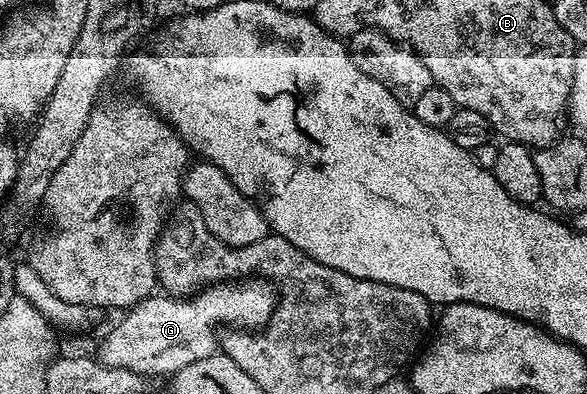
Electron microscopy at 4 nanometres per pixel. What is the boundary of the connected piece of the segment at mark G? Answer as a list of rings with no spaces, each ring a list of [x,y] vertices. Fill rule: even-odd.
[[[235,282],[230,286],[212,286],[210,288],[203,289],[202,292],[192,295],[190,298],[180,298],[170,294],[152,294],[147,299],[136,304],[134,308],[130,309],[126,313],[127,316],[103,341],[99,344],[99,353],[97,353],[97,359],[100,364],[104,364],[107,368],[120,368],[121,370],[129,370],[135,372],[137,375],[144,378],[150,378],[150,376],[164,376],[164,378],[170,378],[174,376],[177,370],[181,370],[185,366],[189,366],[189,362],[201,362],[201,358],[209,358],[210,356],[216,355],[217,352],[217,336],[215,340],[215,331],[218,330],[219,324],[231,324],[232,329],[235,330],[259,330],[264,326],[270,325],[271,317],[275,315],[275,305],[277,303],[276,297],[273,295],[272,289],[268,287],[266,283],[263,284],[251,284],[255,282]]]

